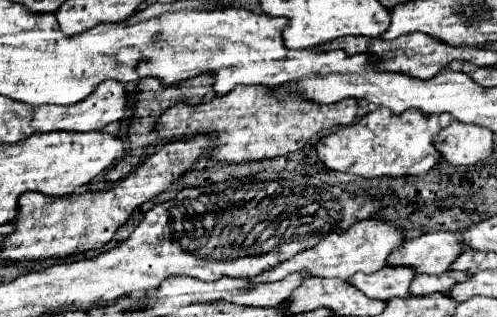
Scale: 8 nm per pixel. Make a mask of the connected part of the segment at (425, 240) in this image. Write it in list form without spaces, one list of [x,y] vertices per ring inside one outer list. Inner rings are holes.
[[[463,229],[461,231],[433,231],[423,233],[419,237],[407,239],[397,251],[393,251],[387,259],[387,265],[409,265],[417,269],[417,273],[443,273],[451,269],[451,261],[455,261],[463,253]]]

